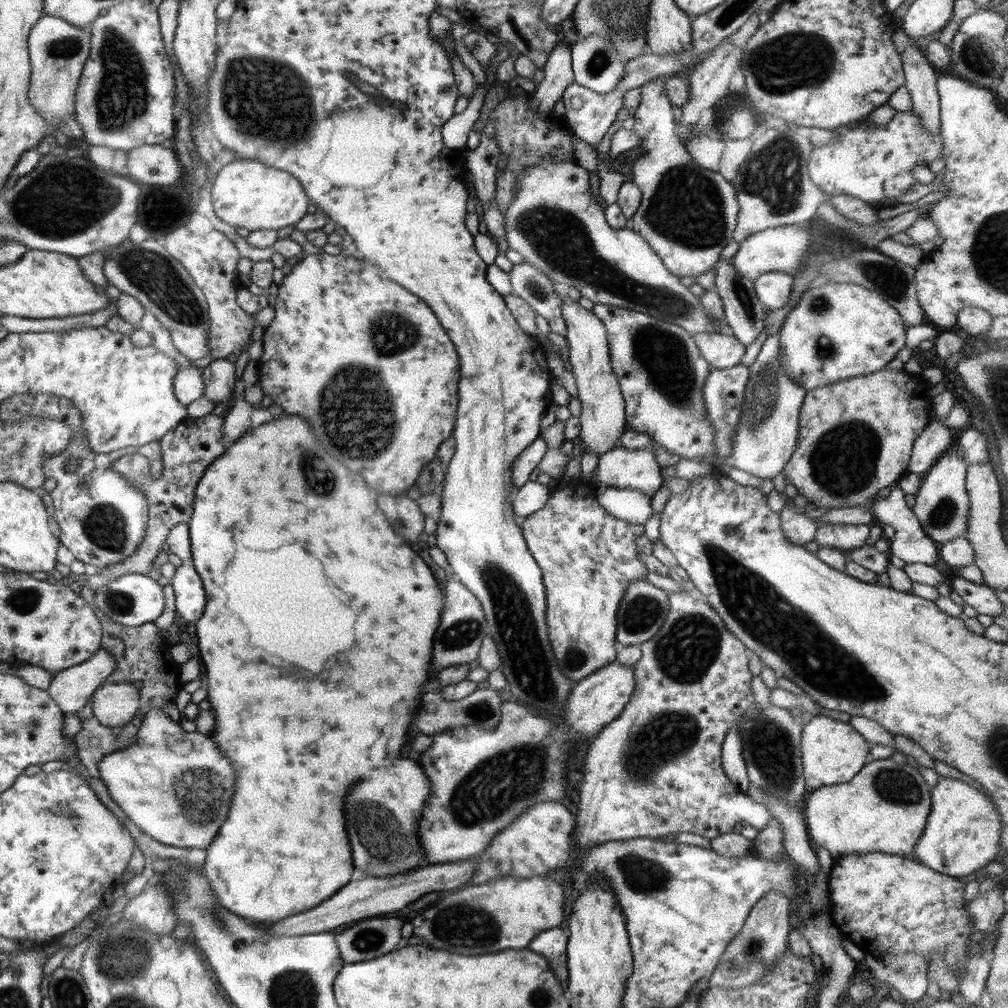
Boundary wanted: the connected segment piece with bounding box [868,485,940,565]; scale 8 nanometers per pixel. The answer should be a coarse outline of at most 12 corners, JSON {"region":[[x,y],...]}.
{"region":[[896,485],[886,499],[869,502],[874,517],[896,535],[889,556],[934,565],[932,541]]}

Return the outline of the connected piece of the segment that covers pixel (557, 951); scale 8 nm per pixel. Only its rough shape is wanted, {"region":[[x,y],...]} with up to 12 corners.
{"region":[[560,927],[527,946],[542,955],[562,989],[568,988],[567,940]]}

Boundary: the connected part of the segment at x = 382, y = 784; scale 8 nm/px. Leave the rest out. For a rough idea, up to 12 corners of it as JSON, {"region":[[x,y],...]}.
{"region":[[399,758],[346,796],[352,862],[366,876],[422,865],[433,788]]}

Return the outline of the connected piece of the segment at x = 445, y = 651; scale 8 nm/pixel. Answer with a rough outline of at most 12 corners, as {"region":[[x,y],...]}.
{"region":[[446,582],[435,672],[476,660],[490,635],[480,601]]}

